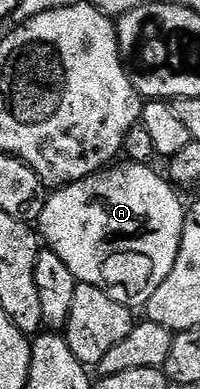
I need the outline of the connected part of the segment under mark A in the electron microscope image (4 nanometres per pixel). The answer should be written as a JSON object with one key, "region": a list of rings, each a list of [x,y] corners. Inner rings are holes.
{"region":[[[111,164],[71,185],[55,188],[47,196],[42,212],[40,237],[50,250],[68,263],[68,271],[72,271],[81,284],[105,289],[109,297],[116,299],[116,303],[127,305],[134,311],[137,305],[138,308],[144,307],[148,299],[156,295],[156,287],[168,279],[168,271],[172,271],[172,263],[176,263],[184,204],[174,194],[175,186],[163,174],[162,178],[154,167],[118,164]]]}

